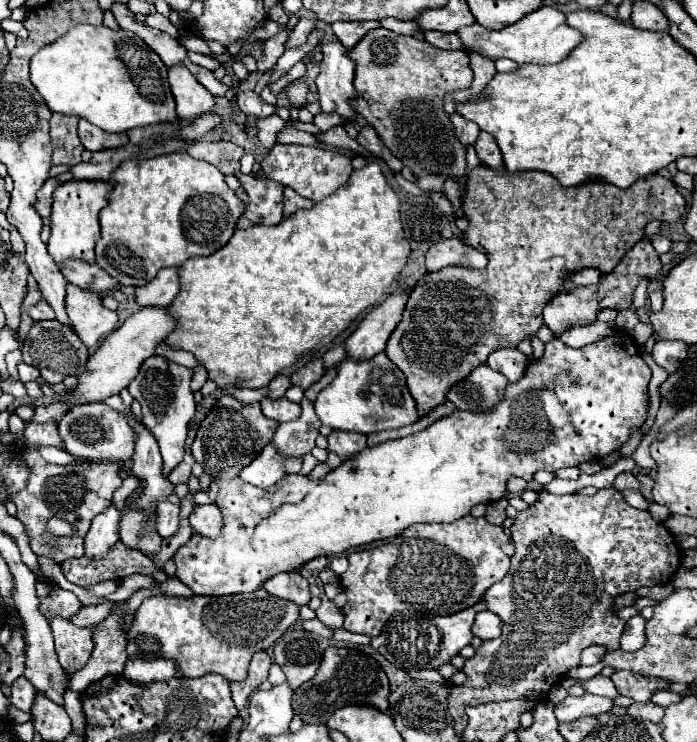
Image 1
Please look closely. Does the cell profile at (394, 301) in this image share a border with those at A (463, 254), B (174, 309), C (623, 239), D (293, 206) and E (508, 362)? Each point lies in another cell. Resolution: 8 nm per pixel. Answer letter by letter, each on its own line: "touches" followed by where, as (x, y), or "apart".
A: apart
B: touches (375, 306)
C: touches (402, 313)
D: apart
E: apart

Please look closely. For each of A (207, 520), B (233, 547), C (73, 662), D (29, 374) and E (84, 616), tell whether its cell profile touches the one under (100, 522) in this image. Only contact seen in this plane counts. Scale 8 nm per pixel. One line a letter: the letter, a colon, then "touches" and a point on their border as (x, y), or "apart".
A: apart
B: apart
C: apart
D: apart
E: apart

